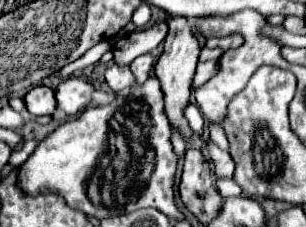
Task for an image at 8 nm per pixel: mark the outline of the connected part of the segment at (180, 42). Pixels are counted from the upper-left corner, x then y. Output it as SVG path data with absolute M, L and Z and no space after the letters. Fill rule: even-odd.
M172 17L168 21L168 37L164 41L164 53L160 55L160 59L156 63L156 77L160 79L160 85L162 85L162 91L164 91L166 115L170 119L170 125L180 127L182 133L184 133L184 139L188 139L192 135L192 129L188 127L188 121L182 115L182 109L190 101L192 77L194 77L194 71L196 71L198 55L200 55L200 41L198 41L198 35L194 33L192 25L188 23L188 19L186 17Z

